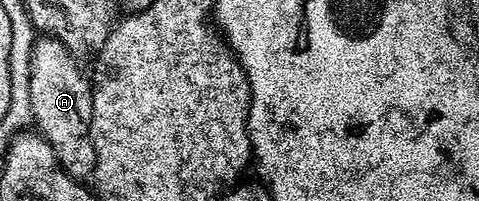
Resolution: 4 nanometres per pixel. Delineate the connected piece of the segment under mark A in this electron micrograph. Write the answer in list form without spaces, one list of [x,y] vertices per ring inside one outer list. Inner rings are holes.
[[[50,37],[36,38],[29,59],[29,72],[27,87],[29,95],[27,101],[32,105],[33,127],[43,140],[53,149],[53,153],[59,162],[59,168],[66,175],[86,184],[95,178],[95,166],[97,165],[97,153],[91,140],[91,118],[93,117],[92,86],[79,69],[78,60],[63,43]]]

